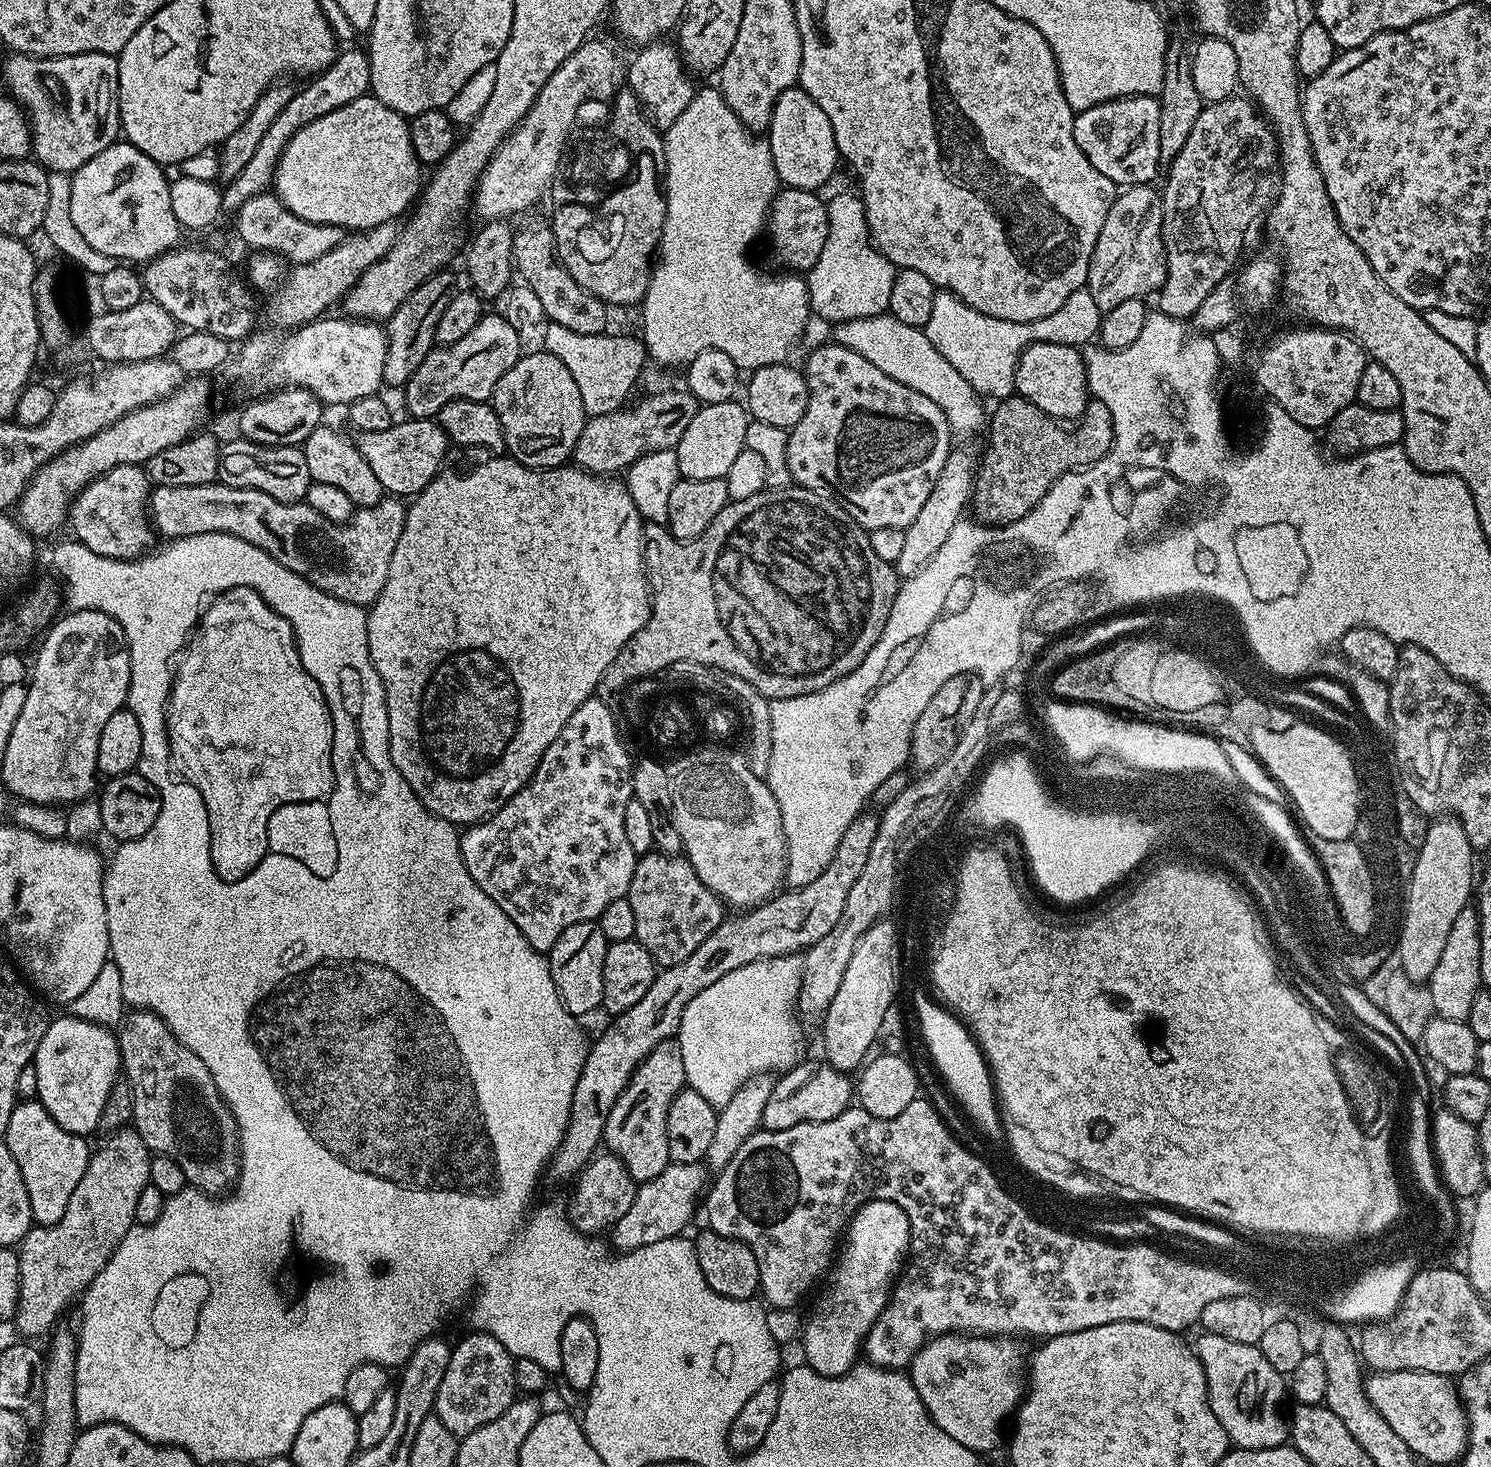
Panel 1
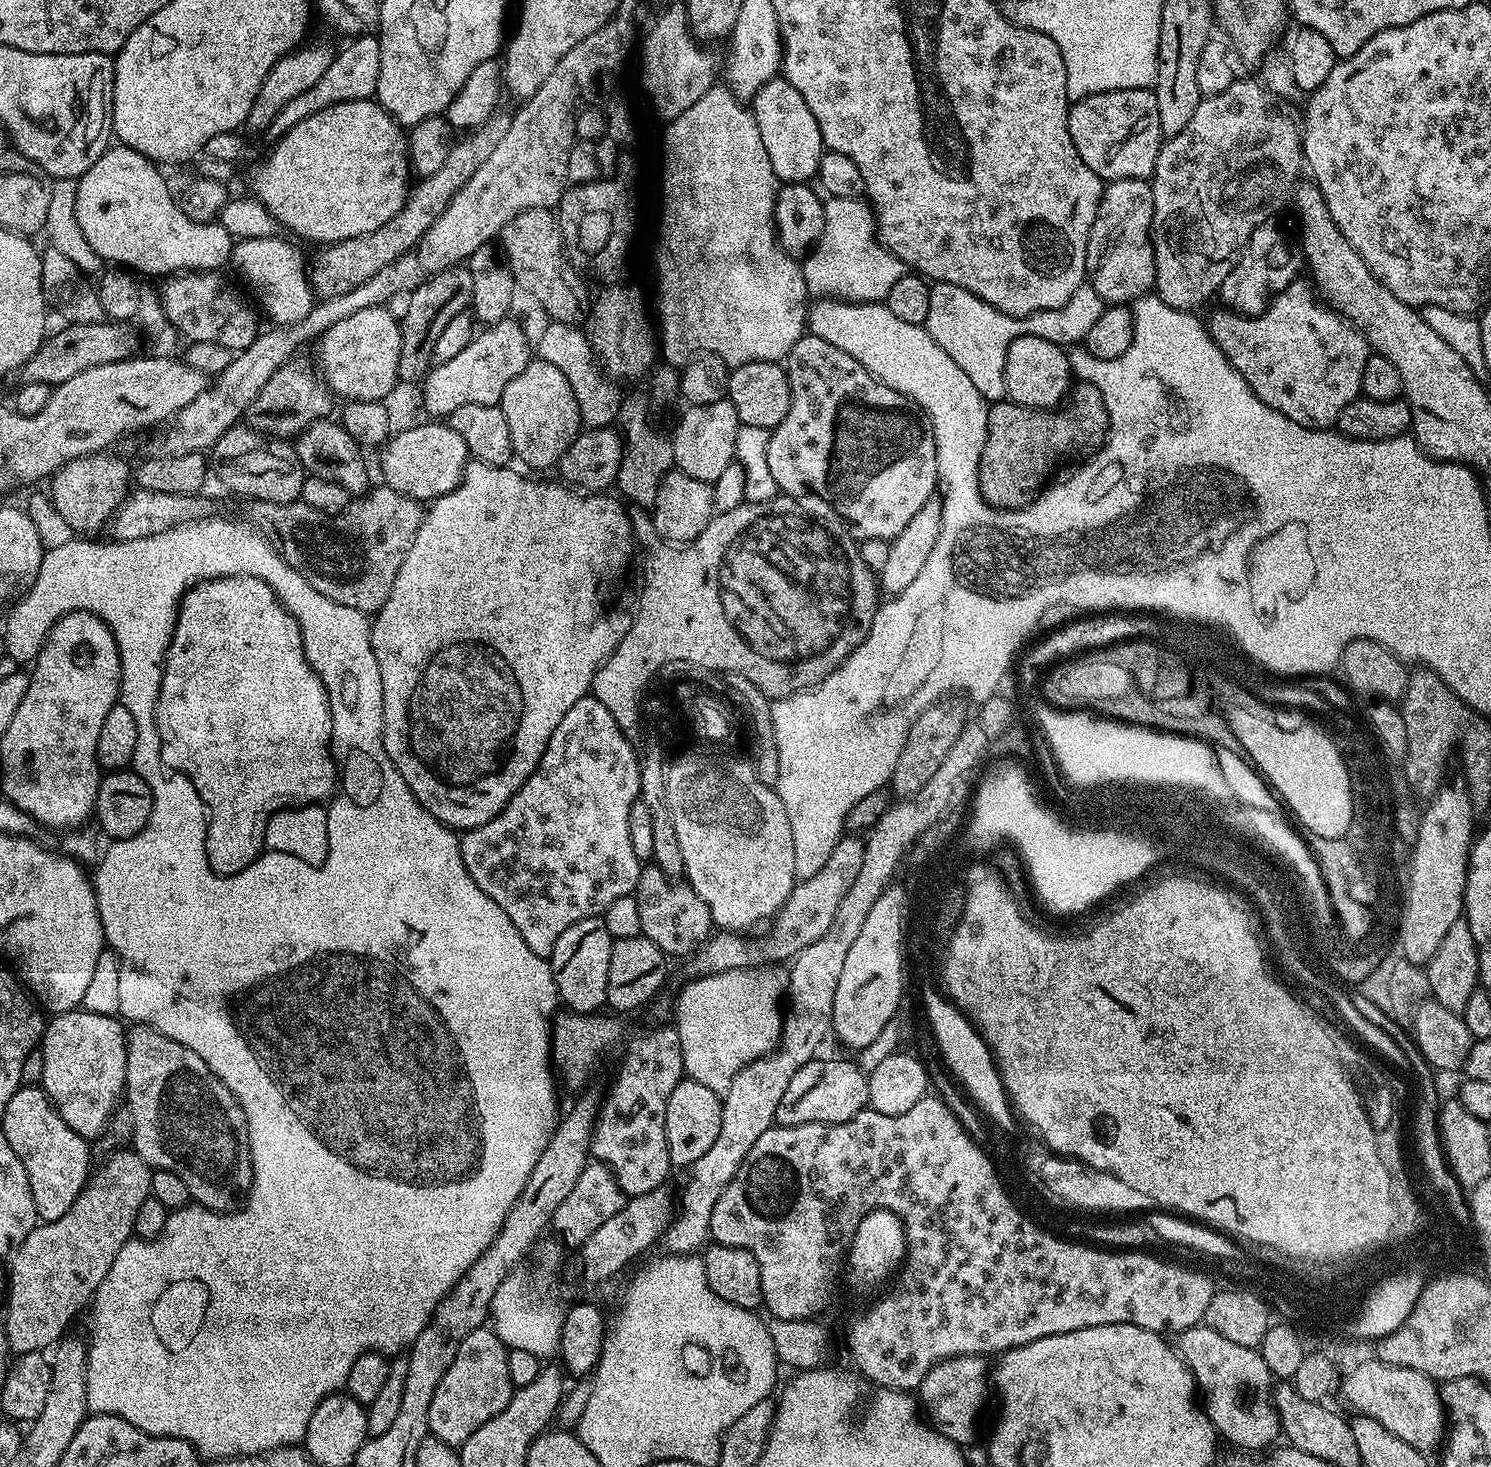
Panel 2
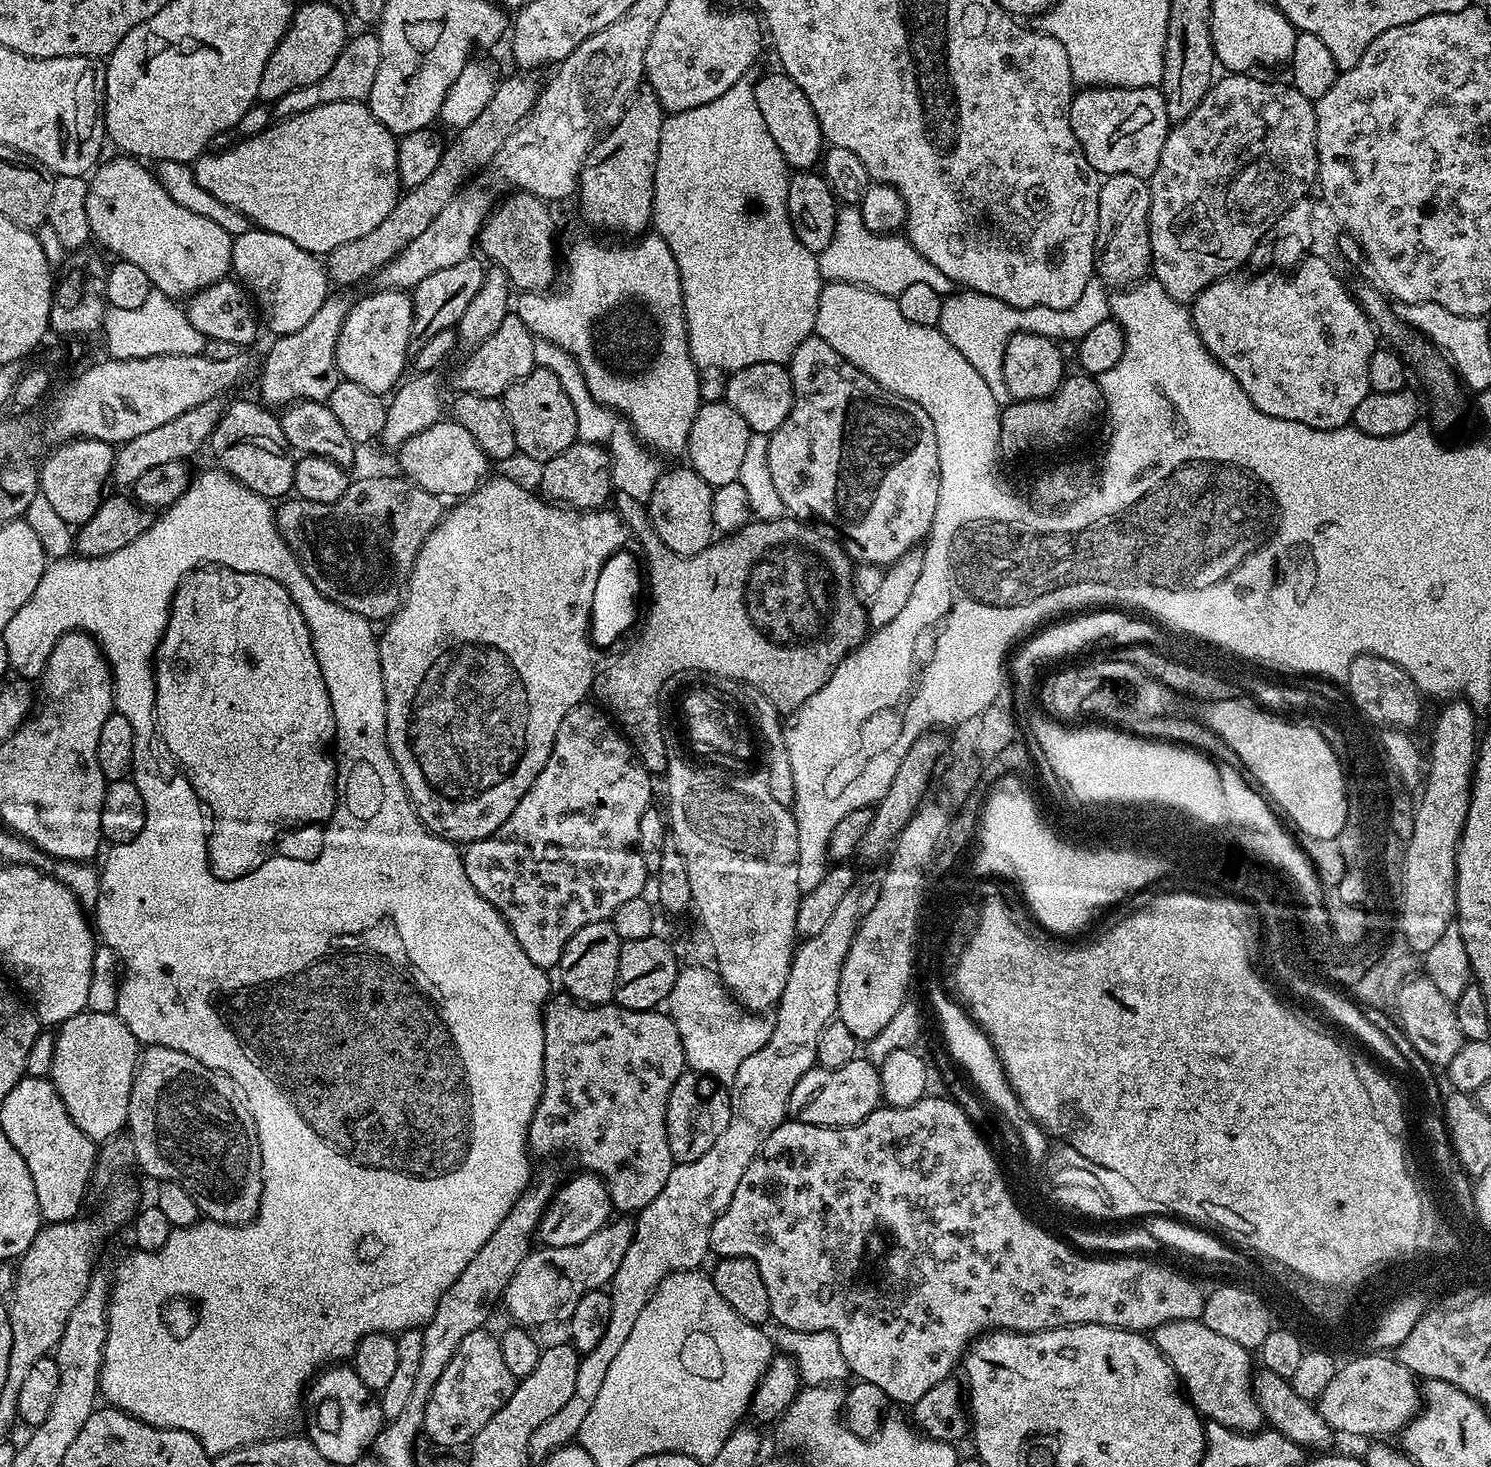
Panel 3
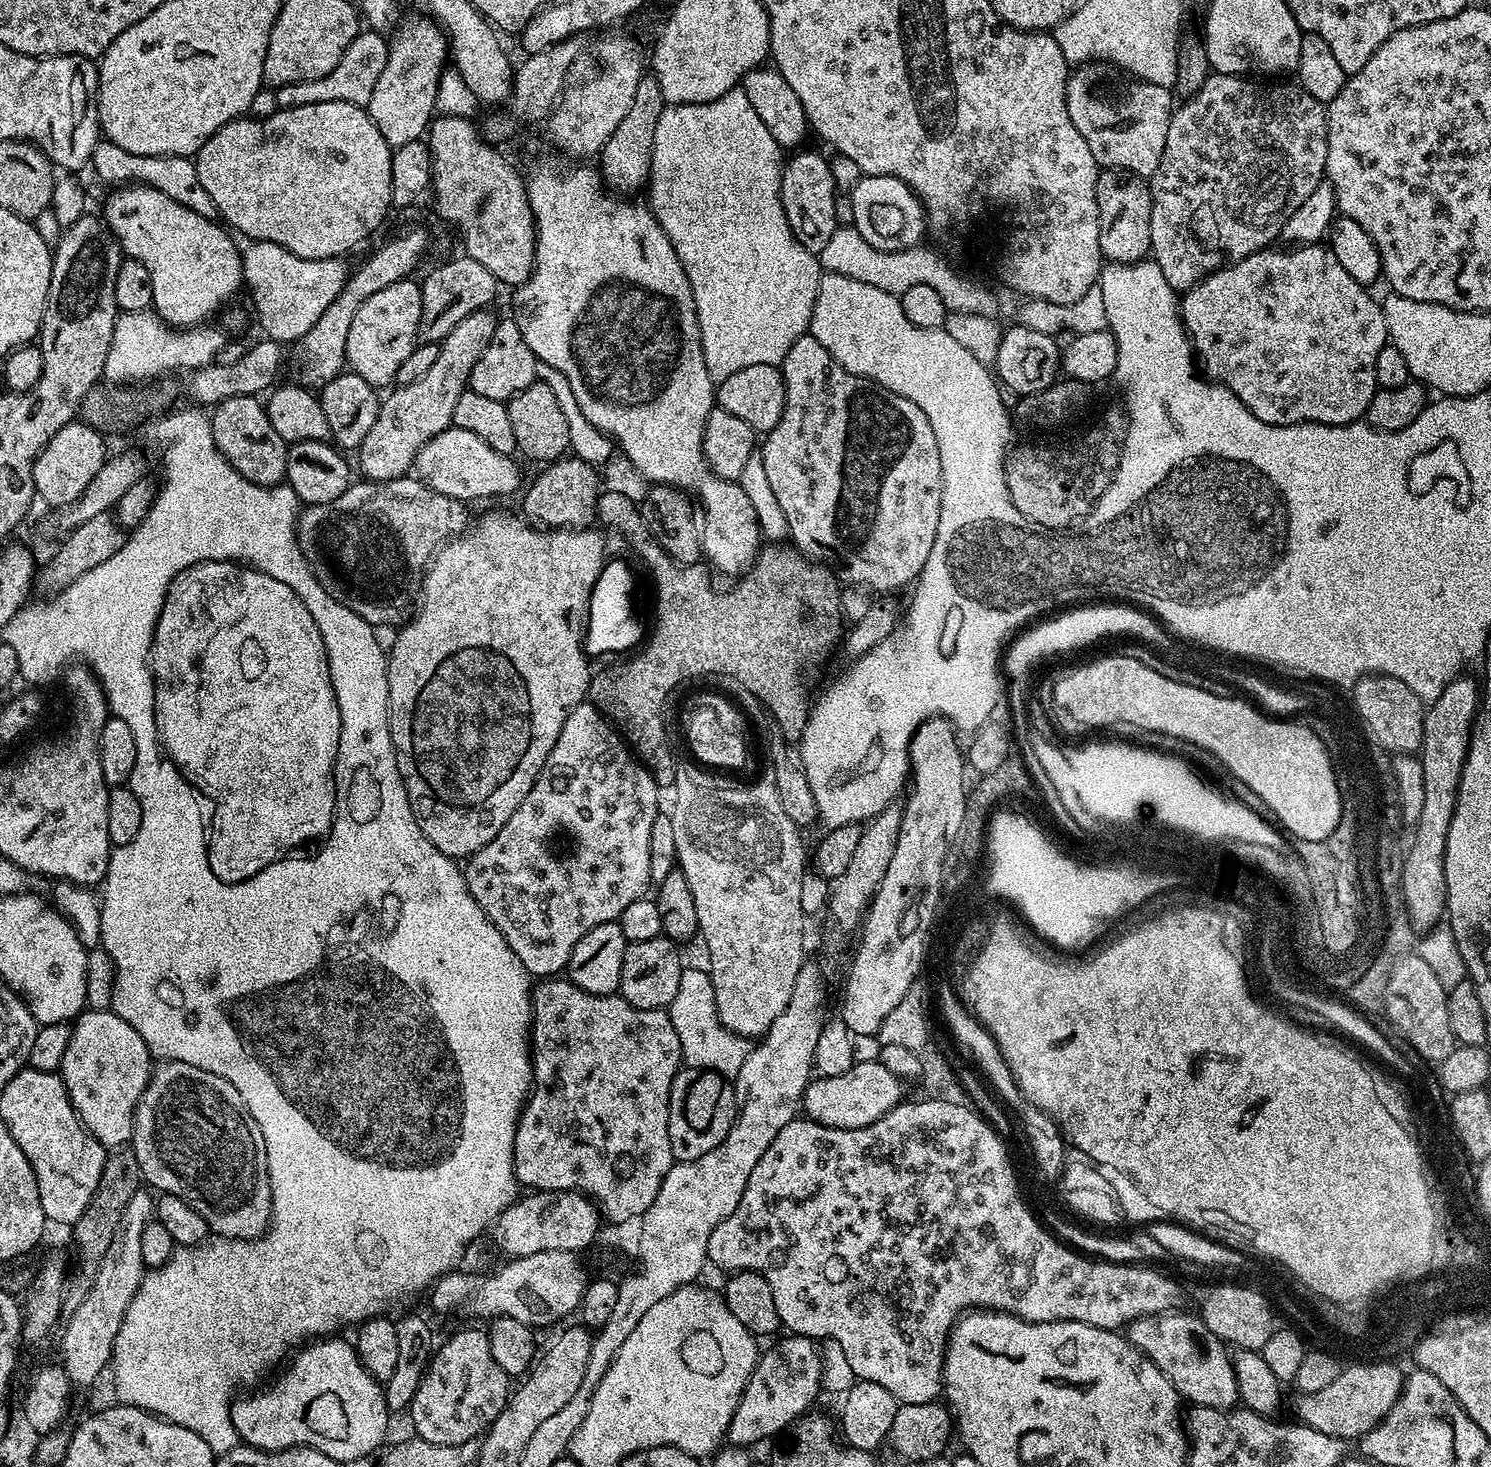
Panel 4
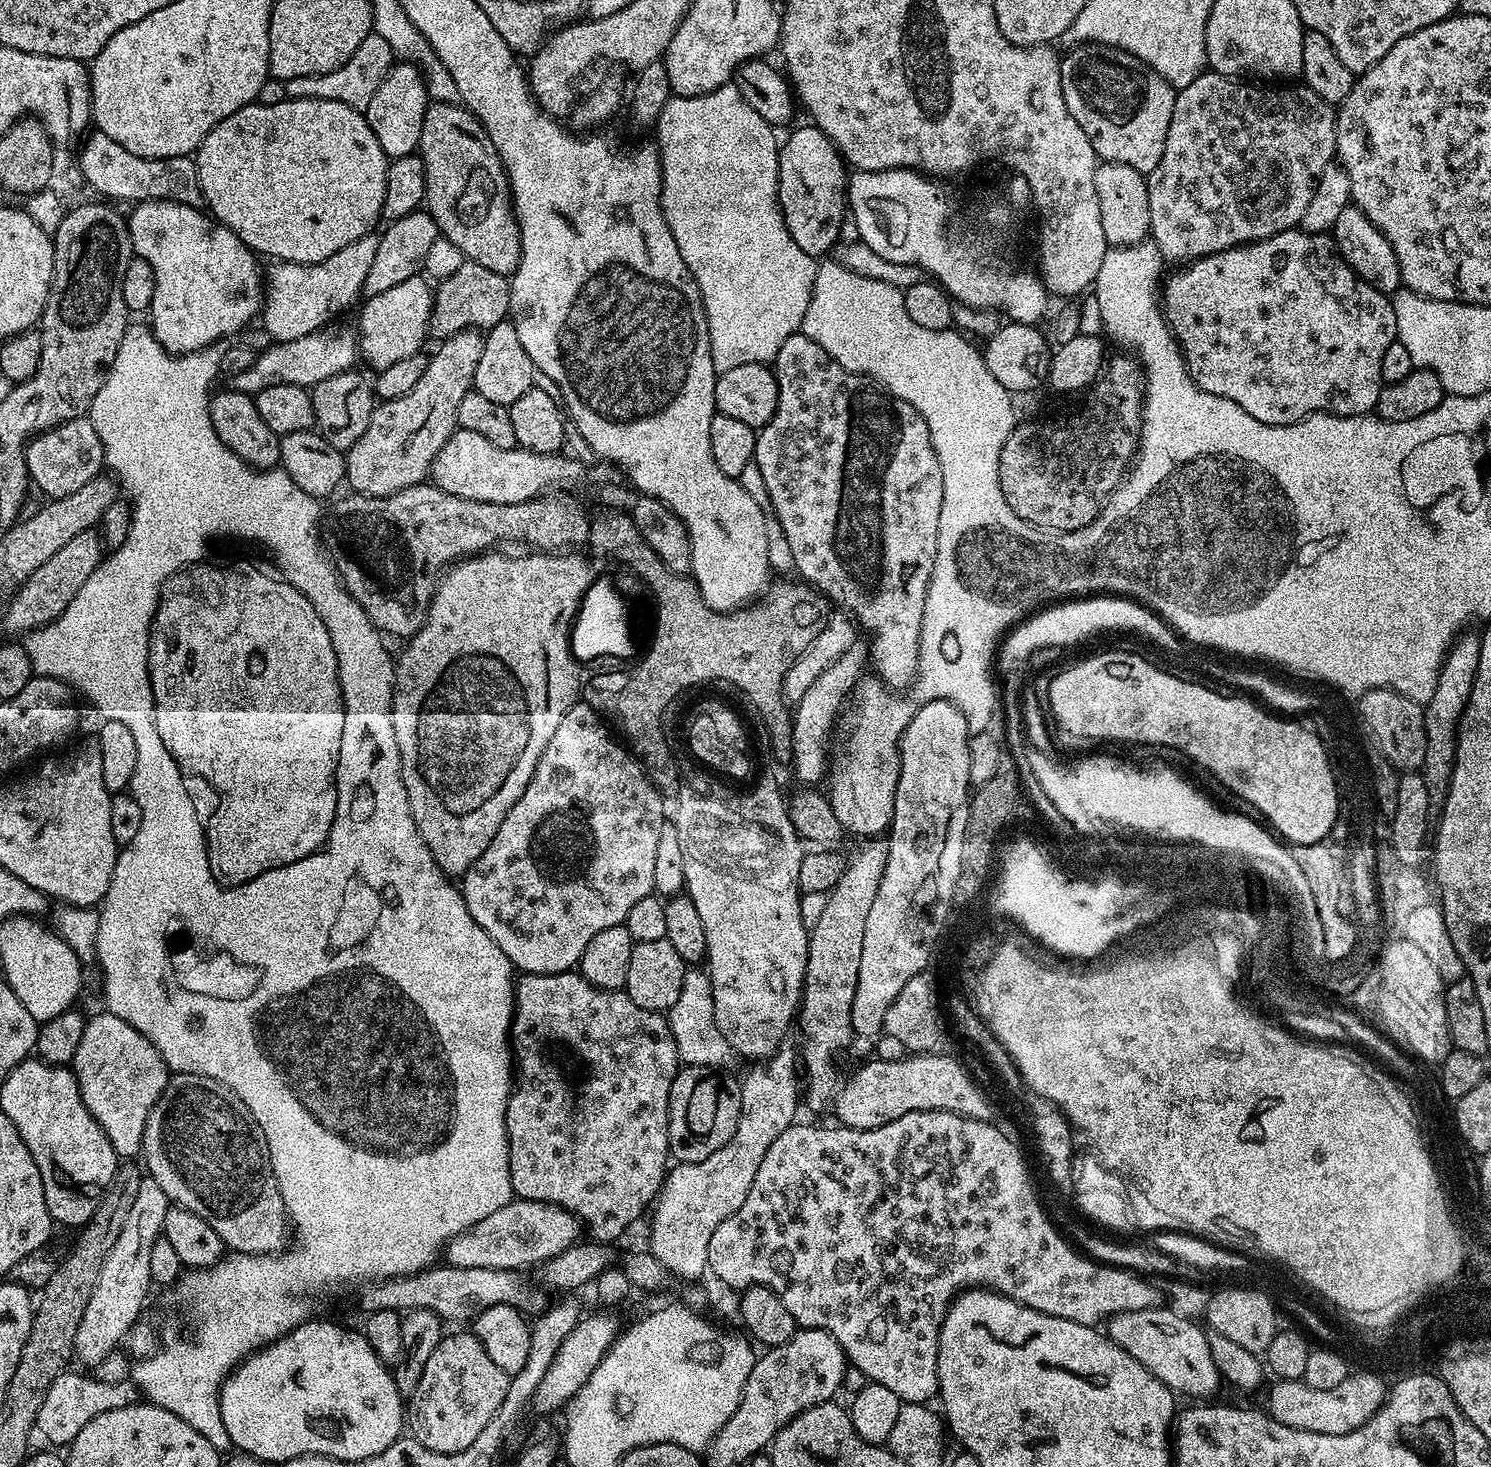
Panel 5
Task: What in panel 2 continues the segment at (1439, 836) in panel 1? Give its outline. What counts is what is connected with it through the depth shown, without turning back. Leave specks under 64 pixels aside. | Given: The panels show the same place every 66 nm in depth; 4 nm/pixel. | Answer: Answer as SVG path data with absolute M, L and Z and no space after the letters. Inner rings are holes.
M1445 783L1427 804L1428 809L1420 816L1420 825L1414 829L1417 838L1412 862L1415 875L1410 877L1412 893L1403 925L1408 960L1421 966L1434 958L1434 950L1438 950L1442 938L1446 938L1446 930L1461 919L1468 877L1468 854L1472 851L1474 839L1474 805L1463 783Z

